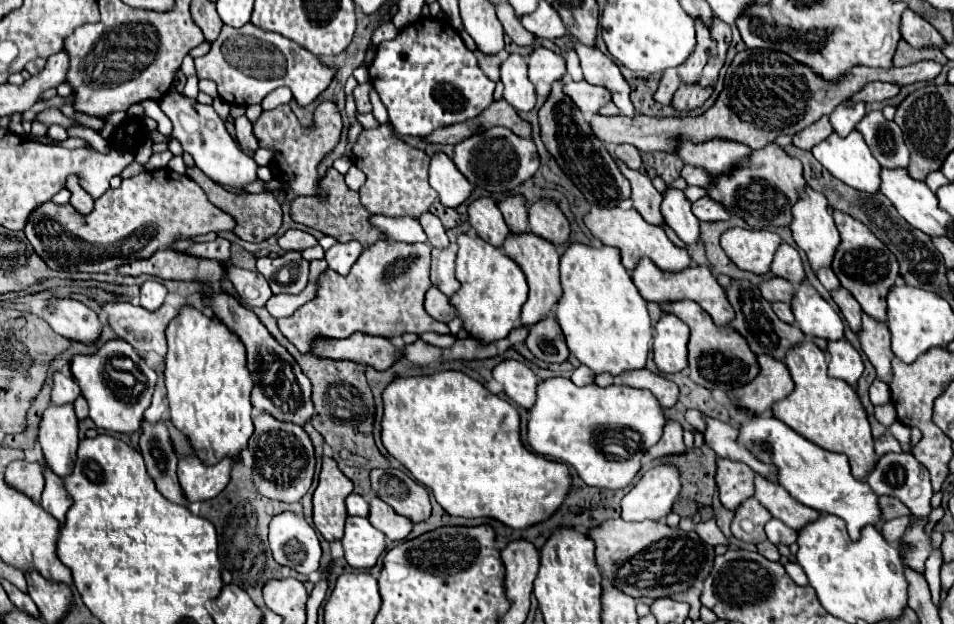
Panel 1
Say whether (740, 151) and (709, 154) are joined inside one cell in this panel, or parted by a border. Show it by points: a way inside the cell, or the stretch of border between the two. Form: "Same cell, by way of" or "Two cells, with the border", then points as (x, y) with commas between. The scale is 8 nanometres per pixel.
Same cell, by way of (709, 152)

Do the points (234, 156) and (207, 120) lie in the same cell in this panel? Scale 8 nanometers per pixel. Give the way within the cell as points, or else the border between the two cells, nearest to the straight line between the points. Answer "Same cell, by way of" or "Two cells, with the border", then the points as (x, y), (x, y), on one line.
Same cell, by way of (213, 140)

